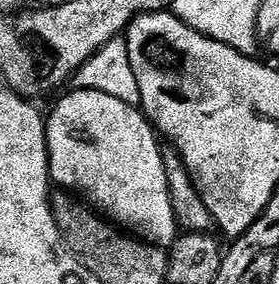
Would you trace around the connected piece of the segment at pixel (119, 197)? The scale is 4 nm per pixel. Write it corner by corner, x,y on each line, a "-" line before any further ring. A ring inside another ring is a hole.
75,87
74,92
70,92
54,109
50,116
45,117
46,122
46,149
50,155
50,178
59,189
65,190
75,197
81,198
89,207
97,210
105,219
113,222
117,227
133,234
137,239
144,240
148,244
155,244
156,247
163,250
169,249
170,245
178,239
180,229
176,222
176,214
172,210
172,198
168,194
168,178
164,170
163,149
158,149
160,145
159,137
156,135
156,129
145,115
135,105
128,102
120,102
120,98
112,98
112,94
104,94
100,90
88,90
87,88

